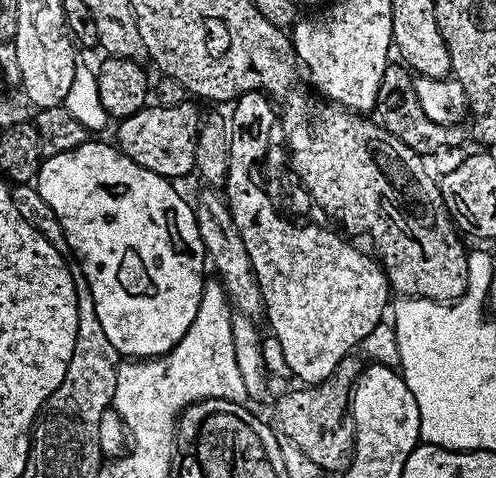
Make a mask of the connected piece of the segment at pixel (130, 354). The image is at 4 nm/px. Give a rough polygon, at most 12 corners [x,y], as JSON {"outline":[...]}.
{"outline":[[116,145],[35,189],[118,355],[166,354],[207,255],[170,179]]}

